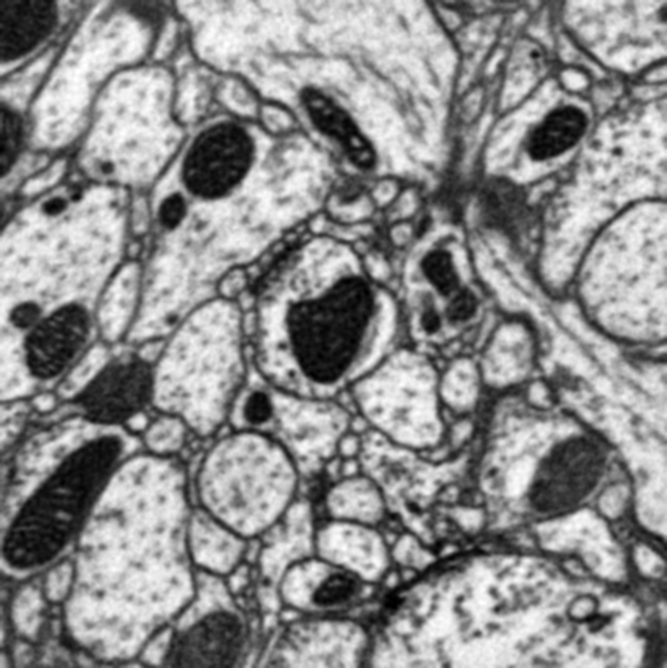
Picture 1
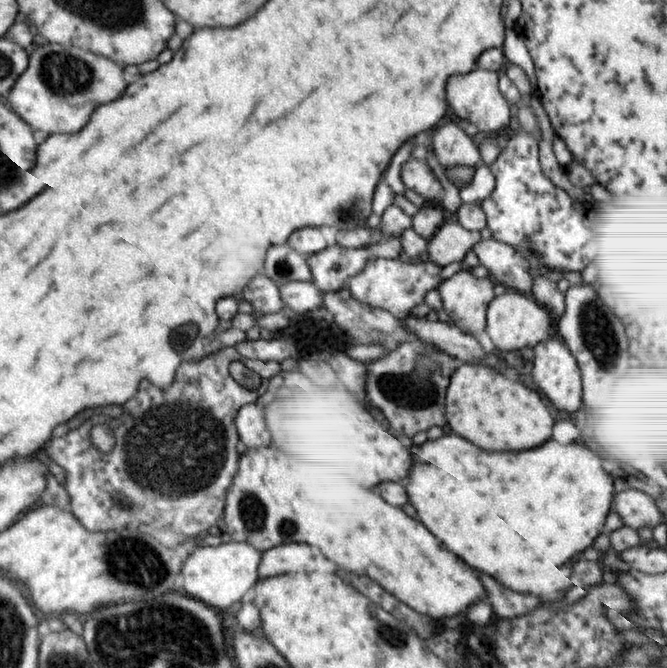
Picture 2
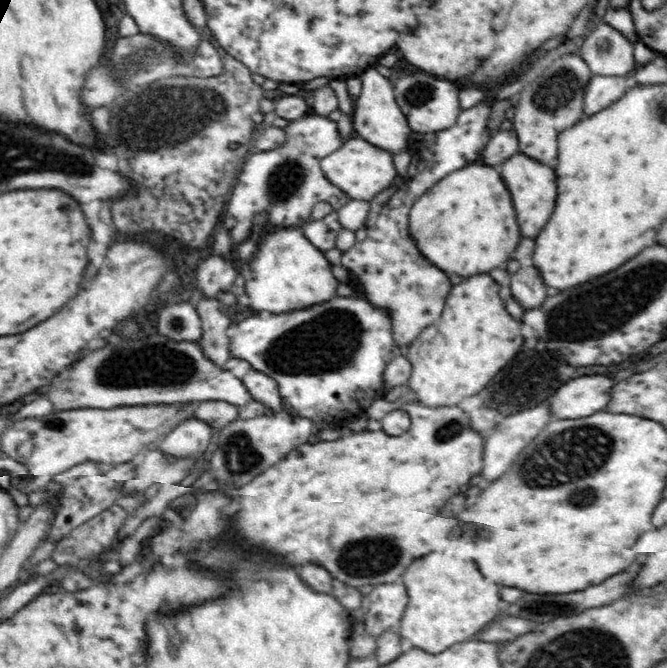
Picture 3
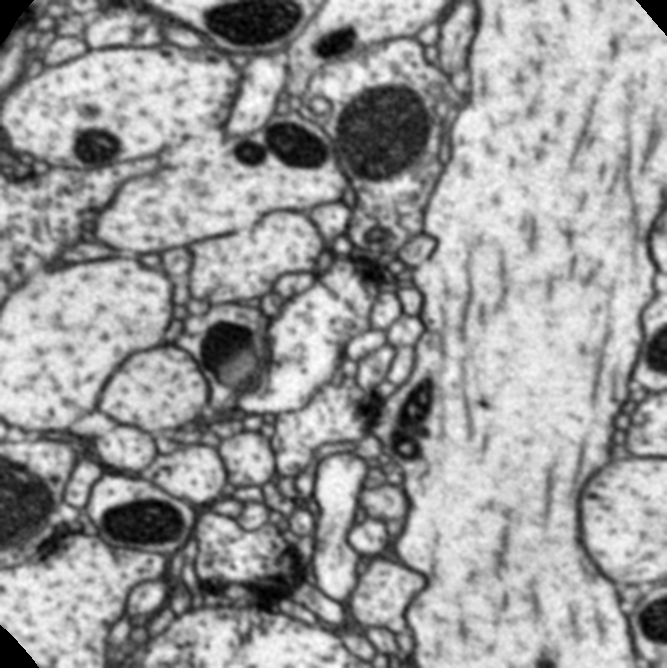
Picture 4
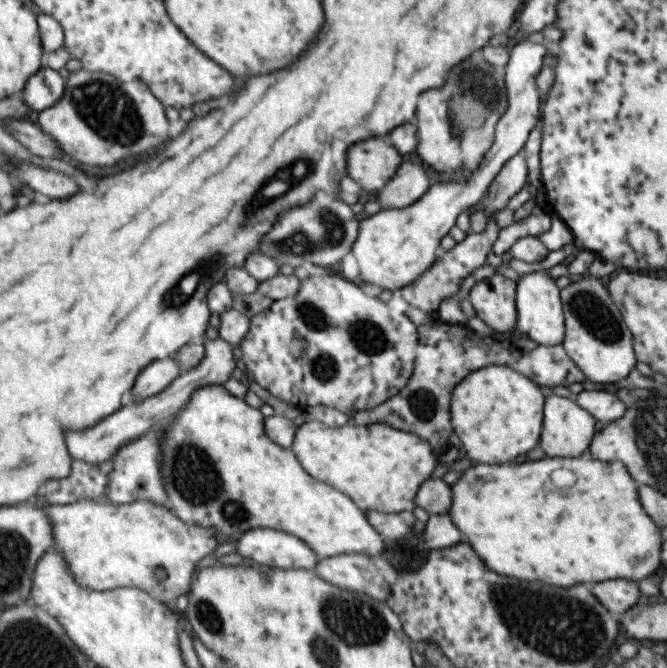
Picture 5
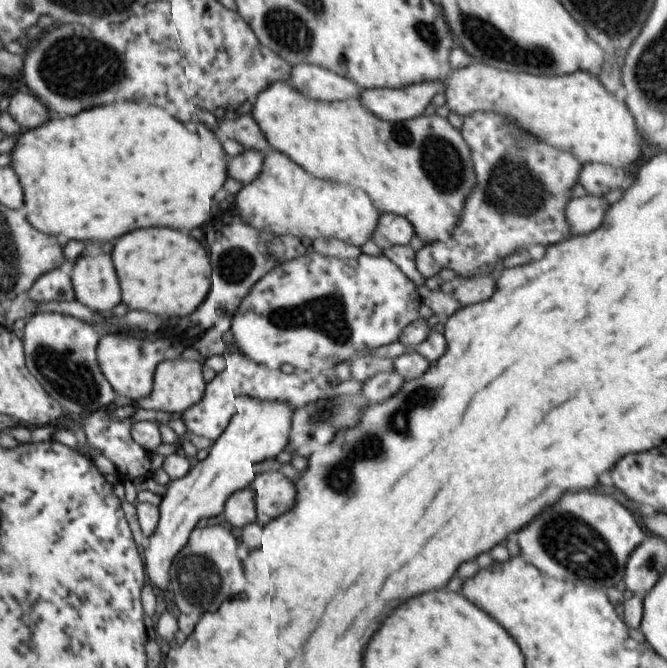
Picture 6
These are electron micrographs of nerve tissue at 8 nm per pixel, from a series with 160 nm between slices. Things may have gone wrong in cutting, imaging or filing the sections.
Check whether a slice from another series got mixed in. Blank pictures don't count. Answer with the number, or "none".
none

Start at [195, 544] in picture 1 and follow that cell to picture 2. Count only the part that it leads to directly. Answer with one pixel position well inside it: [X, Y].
[554, 371]

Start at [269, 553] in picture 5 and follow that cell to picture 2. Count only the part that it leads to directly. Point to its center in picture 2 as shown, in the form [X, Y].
[218, 576]

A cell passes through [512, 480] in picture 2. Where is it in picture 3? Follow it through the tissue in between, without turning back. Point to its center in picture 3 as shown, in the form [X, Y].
[621, 172]

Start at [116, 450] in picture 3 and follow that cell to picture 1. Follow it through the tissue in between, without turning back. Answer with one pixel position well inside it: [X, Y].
[544, 133]

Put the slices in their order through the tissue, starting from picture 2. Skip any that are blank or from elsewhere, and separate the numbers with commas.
2, 4, 6, 5, 1, 3

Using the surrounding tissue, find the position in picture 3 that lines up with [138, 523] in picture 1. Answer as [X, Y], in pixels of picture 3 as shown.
[580, 232]

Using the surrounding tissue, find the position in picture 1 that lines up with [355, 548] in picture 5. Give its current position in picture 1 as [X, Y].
[122, 353]

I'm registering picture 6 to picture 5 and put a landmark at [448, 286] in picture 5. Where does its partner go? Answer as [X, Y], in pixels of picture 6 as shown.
[214, 396]

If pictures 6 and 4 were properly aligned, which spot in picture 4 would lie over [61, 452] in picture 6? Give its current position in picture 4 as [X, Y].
[195, 595]

